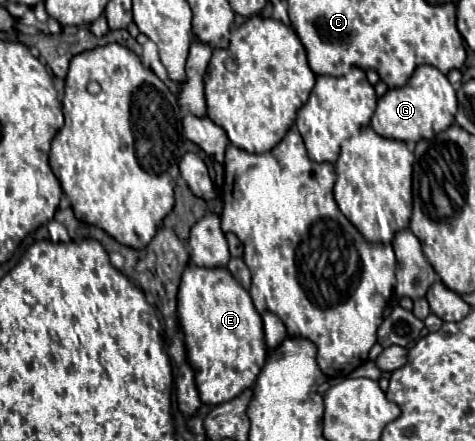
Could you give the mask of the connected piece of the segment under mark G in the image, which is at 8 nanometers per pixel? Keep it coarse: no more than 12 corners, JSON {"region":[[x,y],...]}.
{"region":[[419,65],[379,99],[371,129],[413,145],[455,121],[447,77]]}

